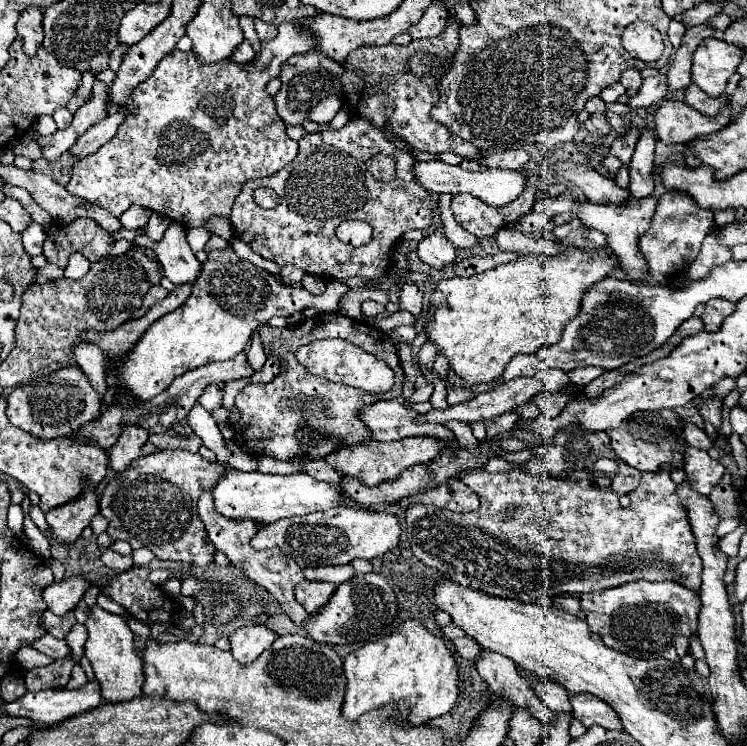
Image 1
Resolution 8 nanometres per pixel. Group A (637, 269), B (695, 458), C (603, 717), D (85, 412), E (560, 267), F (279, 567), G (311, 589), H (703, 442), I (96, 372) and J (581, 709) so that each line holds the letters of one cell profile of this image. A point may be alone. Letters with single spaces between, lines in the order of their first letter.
A
B
C J
D
E
F
G
H
I

